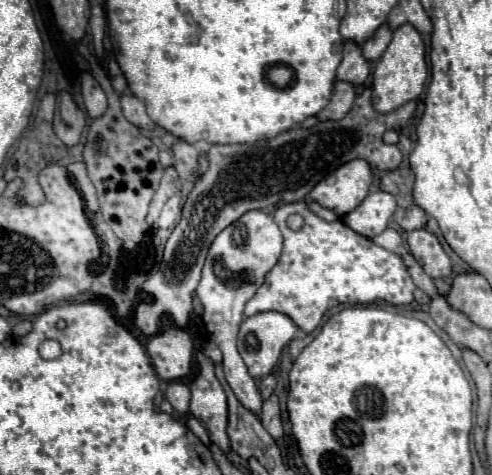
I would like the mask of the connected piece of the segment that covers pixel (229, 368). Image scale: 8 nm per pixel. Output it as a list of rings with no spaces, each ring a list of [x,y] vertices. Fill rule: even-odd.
[[[251,210],[227,226],[209,246],[207,260],[203,266],[203,274],[199,286],[195,290],[201,306],[203,306],[203,324],[211,334],[213,342],[223,352],[223,370],[229,386],[233,388],[239,402],[251,412],[261,410],[261,396],[255,388],[253,378],[247,372],[243,358],[237,352],[237,332],[245,318],[245,304],[253,298],[257,288],[265,282],[265,274],[277,264],[283,248],[283,236],[273,222],[273,218],[261,210]]]

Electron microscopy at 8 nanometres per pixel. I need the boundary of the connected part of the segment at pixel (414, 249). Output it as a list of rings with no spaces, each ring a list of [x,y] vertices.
[[[413,230],[407,234],[407,244],[411,256],[421,264],[421,268],[431,278],[447,278],[451,276],[451,260],[439,244],[437,236],[427,230]]]

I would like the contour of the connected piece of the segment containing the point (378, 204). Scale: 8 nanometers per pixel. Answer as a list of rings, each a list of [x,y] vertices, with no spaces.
[[[377,190],[367,194],[367,198],[353,212],[345,214],[343,220],[357,234],[365,238],[373,238],[387,228],[395,208],[397,208],[395,198],[389,192]]]

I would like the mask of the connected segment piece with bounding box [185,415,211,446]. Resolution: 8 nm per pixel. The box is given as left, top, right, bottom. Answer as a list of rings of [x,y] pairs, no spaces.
[[[192,415],[186,418],[185,424],[206,446],[210,446],[211,440],[205,426]]]

